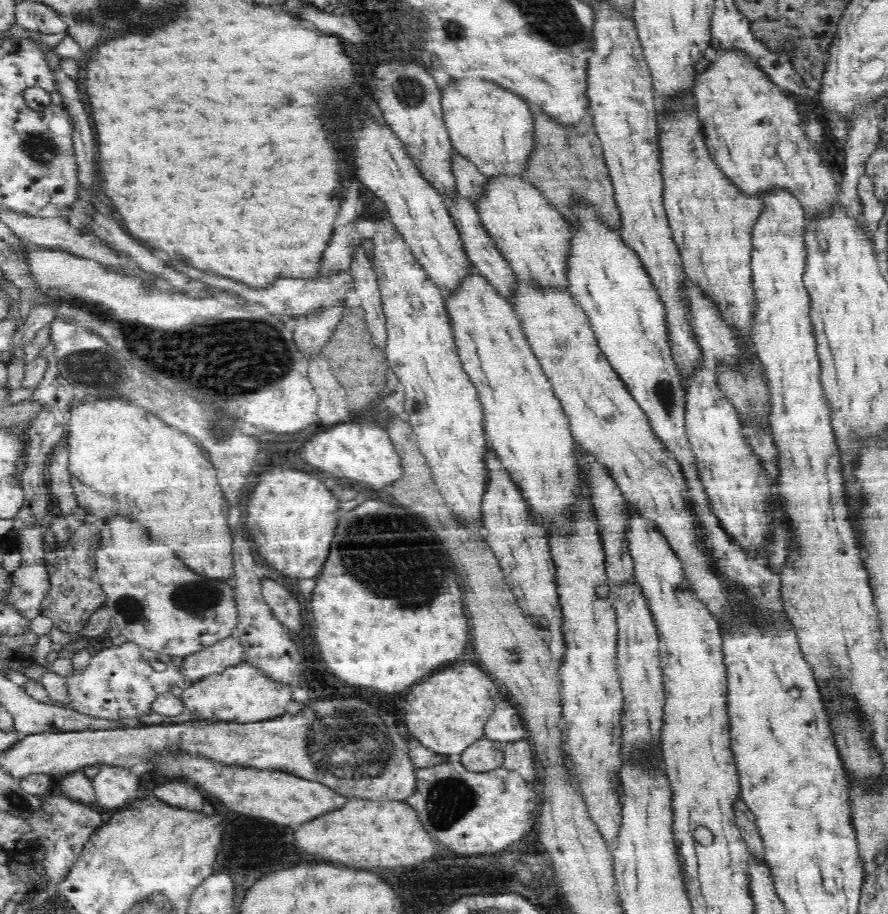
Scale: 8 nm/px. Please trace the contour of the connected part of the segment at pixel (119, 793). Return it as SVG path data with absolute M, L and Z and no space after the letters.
M103 765L92 778L94 802L91 806L100 813L116 812L130 800L136 800L140 782L140 777L132 769Z

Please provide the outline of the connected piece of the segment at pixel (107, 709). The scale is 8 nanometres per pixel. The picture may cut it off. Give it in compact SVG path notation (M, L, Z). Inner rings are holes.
M135 642L106 647L91 656L84 670L73 670L72 676L64 677L68 699L62 706L89 717L132 724L135 718L150 716L156 697L168 692L170 687L186 687L180 673L183 660L156 653Z

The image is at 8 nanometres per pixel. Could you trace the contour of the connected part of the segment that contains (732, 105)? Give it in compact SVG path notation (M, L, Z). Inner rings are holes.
M722 51L716 54L717 59L699 74L695 86L697 117L712 161L744 197L762 199L771 190L785 189L801 202L807 223L829 219L837 211L838 188L831 171L822 165L818 153L810 149L795 102L774 87L772 81L742 53ZM766 146L775 146L776 154L772 158L764 154Z

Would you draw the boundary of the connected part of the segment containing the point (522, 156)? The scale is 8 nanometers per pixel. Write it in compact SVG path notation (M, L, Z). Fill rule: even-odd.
M456 81L442 89L444 120L456 152L490 179L523 177L535 149L534 118L529 105L488 81Z

